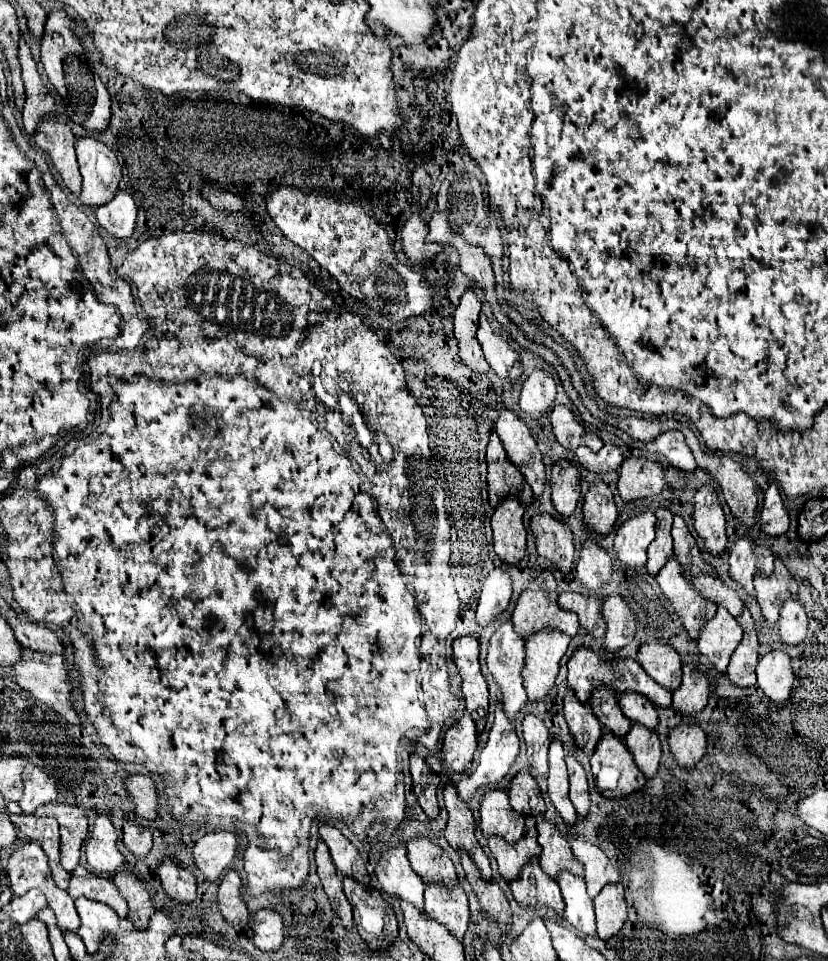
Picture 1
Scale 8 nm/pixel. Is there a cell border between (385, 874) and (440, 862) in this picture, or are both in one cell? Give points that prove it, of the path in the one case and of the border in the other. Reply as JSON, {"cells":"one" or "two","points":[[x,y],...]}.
{"cells":"two","points":[[405,844],[409,866],[428,885]]}

